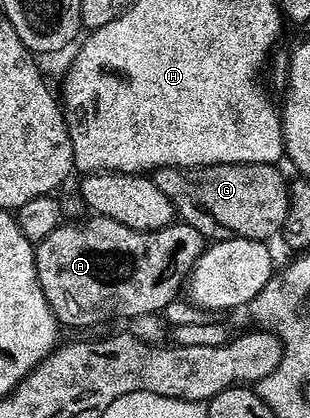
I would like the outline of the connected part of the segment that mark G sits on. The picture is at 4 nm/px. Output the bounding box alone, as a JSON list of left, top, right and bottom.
[153,164,289,242]

